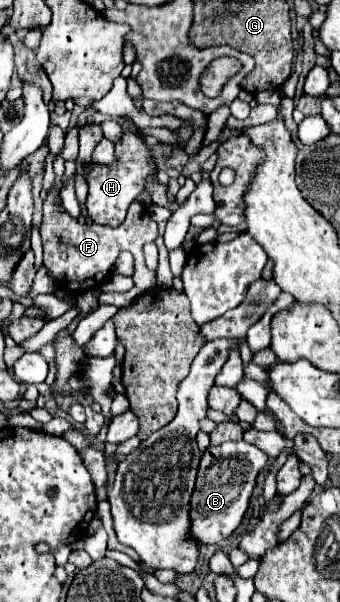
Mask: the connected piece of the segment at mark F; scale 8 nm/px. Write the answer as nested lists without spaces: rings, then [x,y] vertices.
[[[57,189],[51,191],[43,203],[43,225],[41,225],[41,239],[43,239],[43,265],[53,273],[59,287],[71,293],[87,293],[93,287],[101,285],[103,279],[111,273],[117,255],[125,249],[135,257],[135,273],[133,281],[139,291],[151,289],[155,285],[155,273],[147,269],[143,259],[143,245],[155,241],[159,237],[157,223],[151,219],[147,209],[139,203],[133,203],[127,219],[119,227],[103,227],[97,223],[81,225],[77,219],[67,215],[55,203]]]

